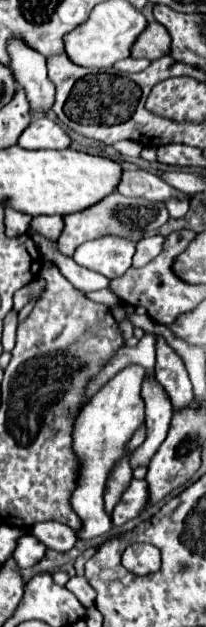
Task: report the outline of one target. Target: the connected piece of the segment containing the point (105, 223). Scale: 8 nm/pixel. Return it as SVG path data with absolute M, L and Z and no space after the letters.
M113 192L83 212L63 216L63 220L65 220L65 230L63 230L61 238L57 240L57 246L65 256L71 256L75 252L75 248L81 246L83 242L95 240L101 236L109 236L109 234L119 234L119 236L125 236L131 240L141 240L141 236L149 236L151 230L161 228L169 220L169 214L167 214L165 202L127 198L127 196L121 196L119 192Z

